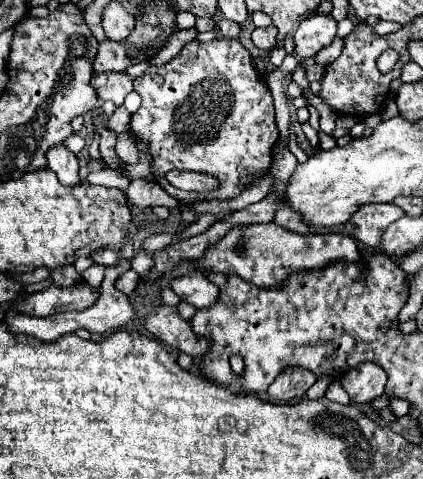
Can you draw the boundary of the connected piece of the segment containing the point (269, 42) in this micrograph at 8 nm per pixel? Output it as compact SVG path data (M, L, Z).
M273 25L269 27L255 27L255 31L251 33L251 39L253 43L261 49L261 51L271 51L275 47L275 41L277 41L277 29Z

